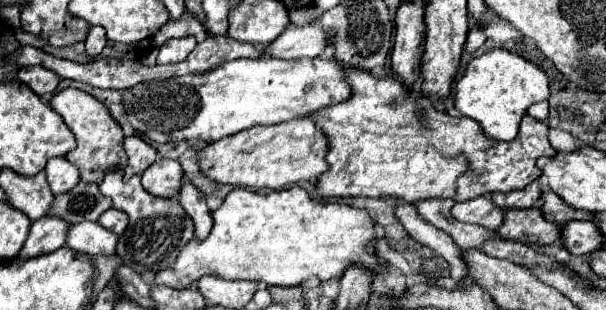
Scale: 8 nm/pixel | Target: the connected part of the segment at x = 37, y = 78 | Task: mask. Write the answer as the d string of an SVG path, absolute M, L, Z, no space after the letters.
M22 67L18 71L18 81L28 85L38 97L46 97L56 91L60 77L46 67Z

